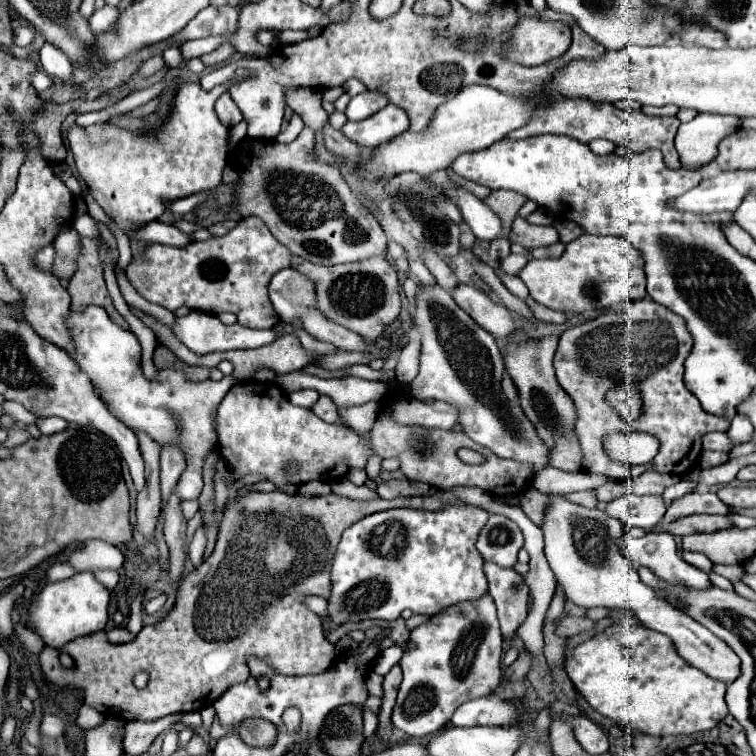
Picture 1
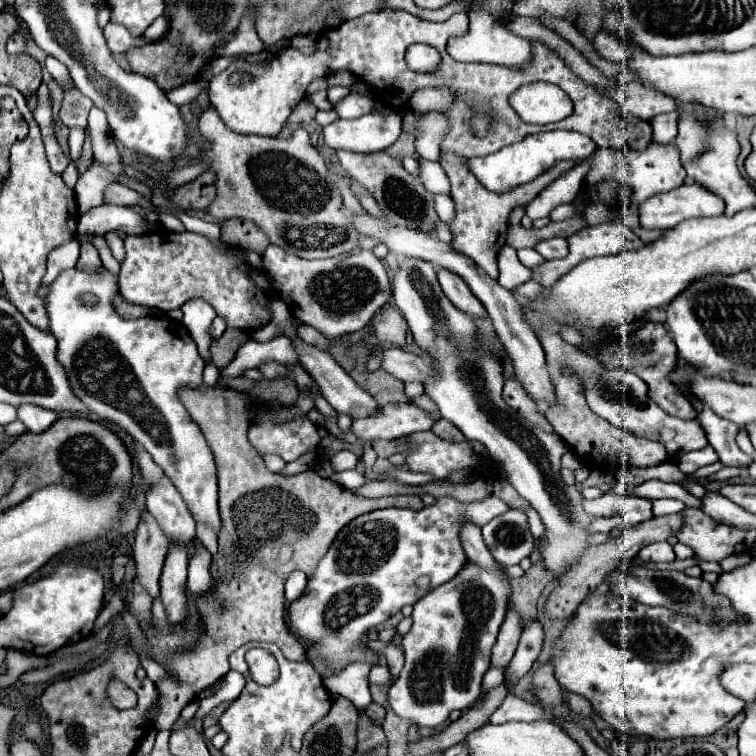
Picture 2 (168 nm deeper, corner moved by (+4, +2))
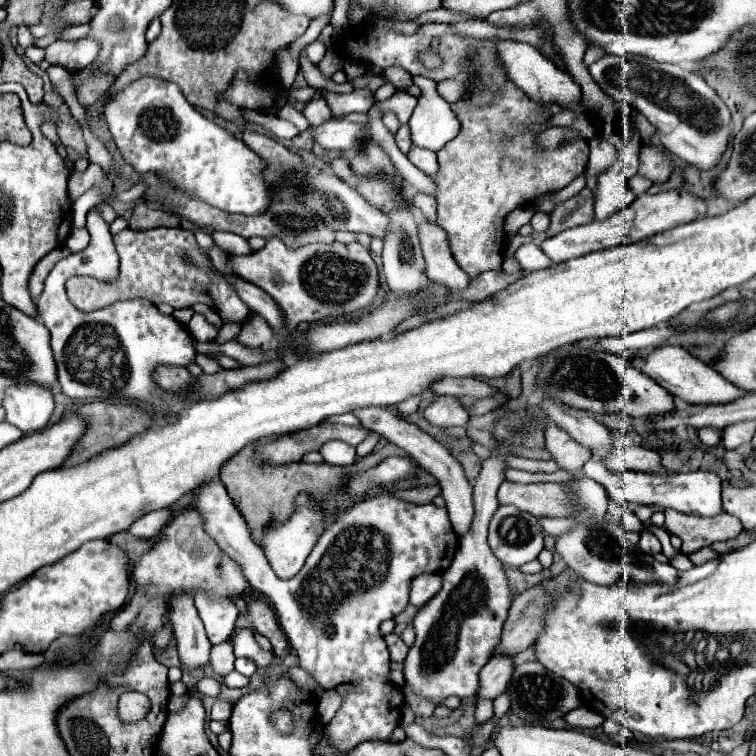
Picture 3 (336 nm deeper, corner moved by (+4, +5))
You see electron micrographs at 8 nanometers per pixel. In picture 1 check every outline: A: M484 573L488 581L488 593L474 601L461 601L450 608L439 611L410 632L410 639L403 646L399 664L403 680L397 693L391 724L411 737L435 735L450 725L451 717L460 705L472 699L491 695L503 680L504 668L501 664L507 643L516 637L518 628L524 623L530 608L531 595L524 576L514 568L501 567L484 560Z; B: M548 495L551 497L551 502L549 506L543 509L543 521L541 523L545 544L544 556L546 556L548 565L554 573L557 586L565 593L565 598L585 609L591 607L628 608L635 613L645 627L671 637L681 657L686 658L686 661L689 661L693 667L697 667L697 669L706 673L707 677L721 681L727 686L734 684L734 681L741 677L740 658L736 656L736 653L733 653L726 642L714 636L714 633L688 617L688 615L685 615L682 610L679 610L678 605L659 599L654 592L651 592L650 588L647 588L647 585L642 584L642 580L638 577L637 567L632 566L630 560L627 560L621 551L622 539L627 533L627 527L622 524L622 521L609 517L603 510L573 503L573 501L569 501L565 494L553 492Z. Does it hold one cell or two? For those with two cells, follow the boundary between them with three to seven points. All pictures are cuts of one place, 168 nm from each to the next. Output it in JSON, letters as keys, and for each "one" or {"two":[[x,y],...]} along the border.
{"A":{"two":[[488,592],[493,599],[500,632],[505,639]]},"B":"one"}

